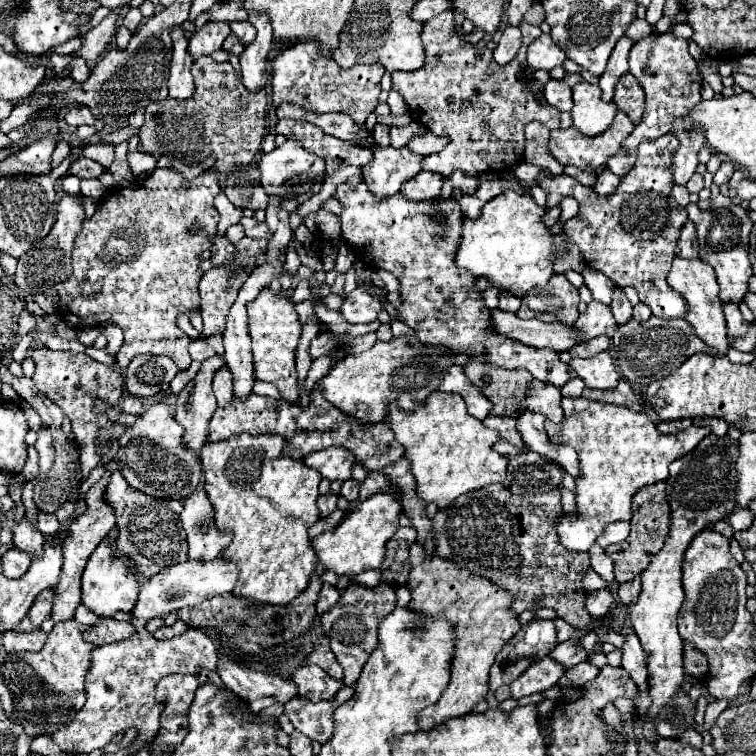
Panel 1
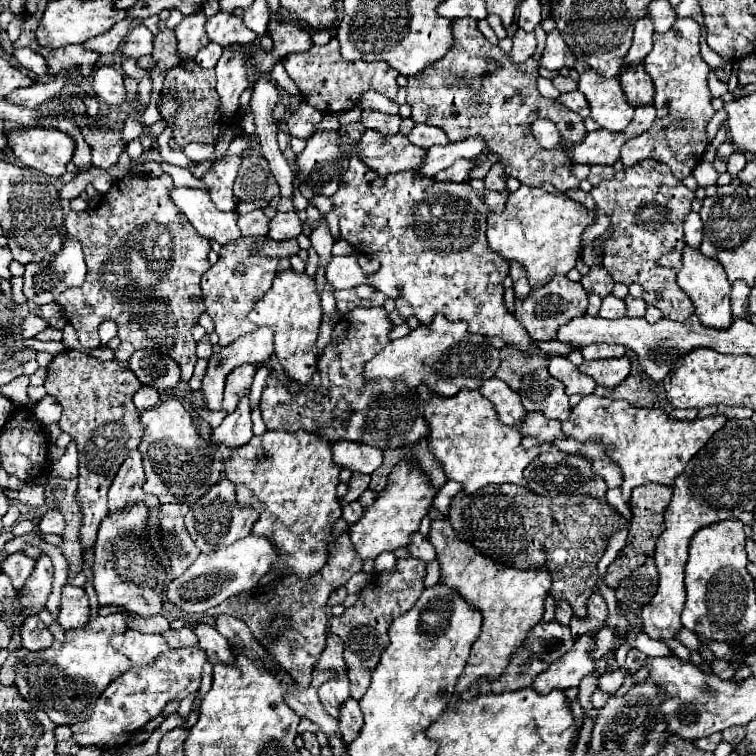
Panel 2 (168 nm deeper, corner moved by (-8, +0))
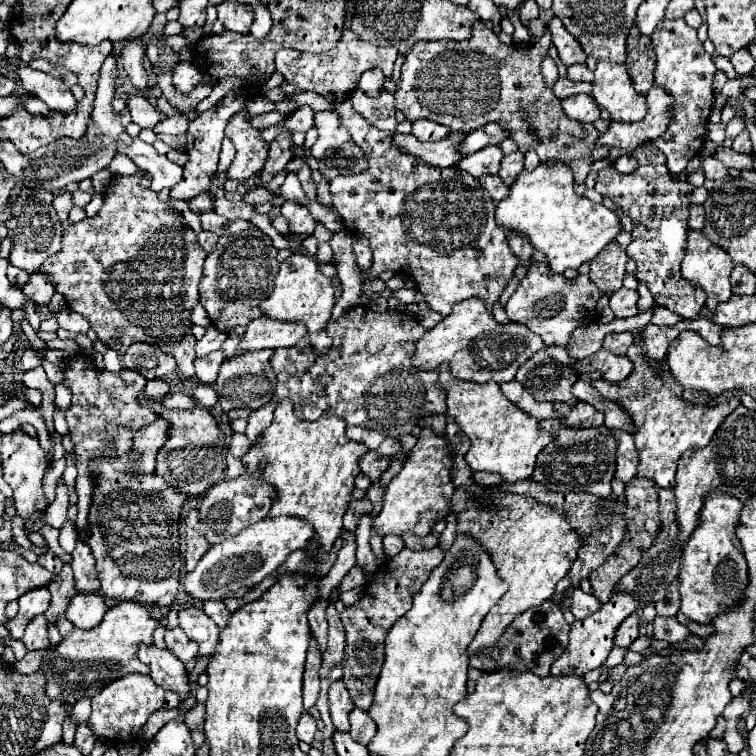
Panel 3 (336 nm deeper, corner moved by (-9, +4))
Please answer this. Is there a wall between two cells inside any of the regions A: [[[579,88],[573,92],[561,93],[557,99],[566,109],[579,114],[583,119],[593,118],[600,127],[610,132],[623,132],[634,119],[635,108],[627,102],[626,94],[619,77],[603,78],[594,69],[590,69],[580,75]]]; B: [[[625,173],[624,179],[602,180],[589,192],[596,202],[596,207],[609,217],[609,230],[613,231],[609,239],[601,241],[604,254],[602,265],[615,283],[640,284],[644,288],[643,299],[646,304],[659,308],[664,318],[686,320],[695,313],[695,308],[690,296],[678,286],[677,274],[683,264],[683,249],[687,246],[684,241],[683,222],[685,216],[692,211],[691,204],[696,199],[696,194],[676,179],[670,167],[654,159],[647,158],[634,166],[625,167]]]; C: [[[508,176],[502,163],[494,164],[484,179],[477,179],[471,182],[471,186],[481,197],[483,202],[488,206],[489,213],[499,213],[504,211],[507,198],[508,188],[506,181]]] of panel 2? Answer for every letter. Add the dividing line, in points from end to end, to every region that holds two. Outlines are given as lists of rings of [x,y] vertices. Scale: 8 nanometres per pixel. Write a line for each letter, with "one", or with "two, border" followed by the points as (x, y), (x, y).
A: two, border (577, 88), (588, 102), (590, 115)
B: one
C: two, border (483, 180), (482, 183), (487, 189), (507, 191)

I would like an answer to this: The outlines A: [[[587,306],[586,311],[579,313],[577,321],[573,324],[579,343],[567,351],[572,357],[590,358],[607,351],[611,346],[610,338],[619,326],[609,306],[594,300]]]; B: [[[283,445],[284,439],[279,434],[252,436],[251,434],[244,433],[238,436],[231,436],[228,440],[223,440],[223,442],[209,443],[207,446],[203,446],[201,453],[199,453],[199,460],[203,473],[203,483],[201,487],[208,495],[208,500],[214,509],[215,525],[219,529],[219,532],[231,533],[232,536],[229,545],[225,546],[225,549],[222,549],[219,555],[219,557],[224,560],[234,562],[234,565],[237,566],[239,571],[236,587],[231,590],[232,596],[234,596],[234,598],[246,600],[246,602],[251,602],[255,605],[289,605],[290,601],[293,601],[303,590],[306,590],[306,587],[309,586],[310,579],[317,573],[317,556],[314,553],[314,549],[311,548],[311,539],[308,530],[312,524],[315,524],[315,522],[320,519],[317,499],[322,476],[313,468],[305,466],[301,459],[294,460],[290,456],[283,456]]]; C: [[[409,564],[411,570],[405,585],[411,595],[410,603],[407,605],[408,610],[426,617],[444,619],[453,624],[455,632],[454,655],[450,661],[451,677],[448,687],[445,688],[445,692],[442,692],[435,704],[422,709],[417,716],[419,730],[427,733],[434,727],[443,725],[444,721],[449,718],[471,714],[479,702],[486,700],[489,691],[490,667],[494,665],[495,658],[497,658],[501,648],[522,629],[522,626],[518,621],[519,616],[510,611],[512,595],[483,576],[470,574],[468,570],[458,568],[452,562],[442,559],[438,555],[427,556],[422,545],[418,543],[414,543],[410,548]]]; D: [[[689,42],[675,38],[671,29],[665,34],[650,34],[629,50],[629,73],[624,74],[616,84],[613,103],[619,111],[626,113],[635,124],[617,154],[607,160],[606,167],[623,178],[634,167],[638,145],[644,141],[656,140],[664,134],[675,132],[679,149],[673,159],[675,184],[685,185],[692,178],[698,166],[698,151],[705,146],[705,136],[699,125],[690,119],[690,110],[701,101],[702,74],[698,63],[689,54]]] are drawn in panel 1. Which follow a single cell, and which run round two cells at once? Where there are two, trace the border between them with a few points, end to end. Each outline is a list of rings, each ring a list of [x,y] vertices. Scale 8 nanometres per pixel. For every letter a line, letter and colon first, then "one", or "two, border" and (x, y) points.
A: two, border (609, 338), (605, 334), (600, 334), (579, 343)
B: one
C: one
D: two, border (629, 73), (641, 85), (644, 93), (644, 107), (641, 119), (635, 125)

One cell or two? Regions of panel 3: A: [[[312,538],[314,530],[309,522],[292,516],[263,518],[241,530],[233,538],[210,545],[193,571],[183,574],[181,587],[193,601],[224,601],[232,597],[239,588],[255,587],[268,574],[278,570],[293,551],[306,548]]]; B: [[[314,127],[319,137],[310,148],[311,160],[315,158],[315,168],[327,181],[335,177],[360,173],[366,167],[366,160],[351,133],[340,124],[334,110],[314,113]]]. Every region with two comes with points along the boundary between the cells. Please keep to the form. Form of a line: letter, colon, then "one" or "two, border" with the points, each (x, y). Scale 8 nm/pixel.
A: one
B: one

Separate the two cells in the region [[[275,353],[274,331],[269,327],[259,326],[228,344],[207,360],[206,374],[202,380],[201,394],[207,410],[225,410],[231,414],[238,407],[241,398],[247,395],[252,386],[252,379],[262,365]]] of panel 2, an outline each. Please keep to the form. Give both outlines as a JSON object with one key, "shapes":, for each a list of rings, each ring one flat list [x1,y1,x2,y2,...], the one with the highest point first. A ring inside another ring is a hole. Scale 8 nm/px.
{"shapes":[[[265,326,256,327,255,330,247,332,244,336,223,347,217,354,213,353,210,359,207,360,206,374,201,387,201,394,204,396,207,410,217,411,221,409,225,380,236,366,241,364,262,365,273,353,275,353,274,331]],[[241,364,228,374,225,380,221,410,225,410,227,414,236,410,241,398,249,393,258,367,255,364]]]}

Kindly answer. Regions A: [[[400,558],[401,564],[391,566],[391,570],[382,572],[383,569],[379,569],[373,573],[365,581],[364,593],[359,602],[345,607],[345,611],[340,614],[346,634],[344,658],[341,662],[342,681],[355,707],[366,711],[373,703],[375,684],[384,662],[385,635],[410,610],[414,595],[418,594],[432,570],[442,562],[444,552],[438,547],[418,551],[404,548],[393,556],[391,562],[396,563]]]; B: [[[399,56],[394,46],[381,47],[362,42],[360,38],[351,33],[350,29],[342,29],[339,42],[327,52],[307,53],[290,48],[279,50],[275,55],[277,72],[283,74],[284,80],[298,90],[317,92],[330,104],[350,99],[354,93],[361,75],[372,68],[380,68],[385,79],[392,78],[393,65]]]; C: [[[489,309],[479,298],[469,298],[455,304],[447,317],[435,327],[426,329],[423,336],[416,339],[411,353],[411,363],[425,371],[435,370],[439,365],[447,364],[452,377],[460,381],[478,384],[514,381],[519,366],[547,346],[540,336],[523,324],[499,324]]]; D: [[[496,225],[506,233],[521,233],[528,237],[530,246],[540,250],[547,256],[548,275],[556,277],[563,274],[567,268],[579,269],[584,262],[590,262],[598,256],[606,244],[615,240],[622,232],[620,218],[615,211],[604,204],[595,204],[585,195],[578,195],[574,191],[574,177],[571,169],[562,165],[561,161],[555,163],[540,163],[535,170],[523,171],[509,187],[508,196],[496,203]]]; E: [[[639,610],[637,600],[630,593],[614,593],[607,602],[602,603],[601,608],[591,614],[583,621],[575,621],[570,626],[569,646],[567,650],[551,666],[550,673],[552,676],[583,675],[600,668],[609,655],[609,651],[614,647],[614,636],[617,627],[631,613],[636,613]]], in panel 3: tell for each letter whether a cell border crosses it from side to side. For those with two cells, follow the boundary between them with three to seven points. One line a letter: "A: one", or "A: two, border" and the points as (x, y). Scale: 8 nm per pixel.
A: one
B: one
C: one
D: one
E: one

